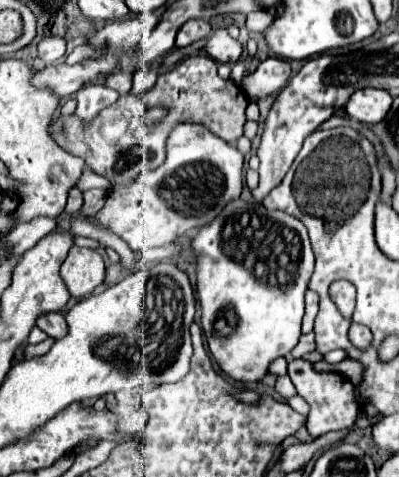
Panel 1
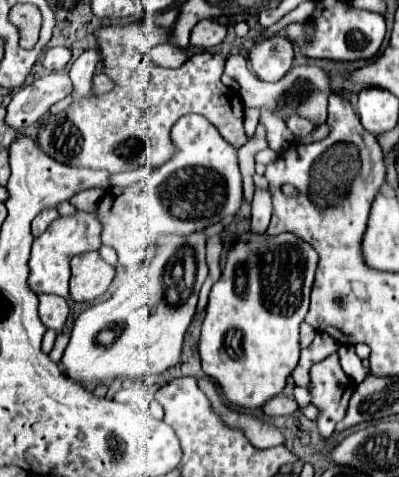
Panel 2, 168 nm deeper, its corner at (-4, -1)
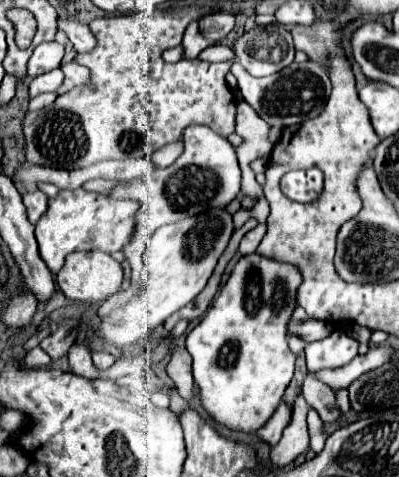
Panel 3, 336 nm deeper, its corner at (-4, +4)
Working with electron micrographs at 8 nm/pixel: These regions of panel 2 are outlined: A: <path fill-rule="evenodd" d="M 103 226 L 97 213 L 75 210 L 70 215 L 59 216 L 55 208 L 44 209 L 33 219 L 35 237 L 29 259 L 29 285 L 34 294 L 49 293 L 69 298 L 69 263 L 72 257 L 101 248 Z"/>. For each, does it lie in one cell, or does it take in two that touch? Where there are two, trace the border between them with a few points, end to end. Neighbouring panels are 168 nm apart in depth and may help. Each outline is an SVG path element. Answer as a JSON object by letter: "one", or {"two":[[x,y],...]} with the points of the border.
{"A":{"two":[[59,216],[47,227],[35,238]]}}

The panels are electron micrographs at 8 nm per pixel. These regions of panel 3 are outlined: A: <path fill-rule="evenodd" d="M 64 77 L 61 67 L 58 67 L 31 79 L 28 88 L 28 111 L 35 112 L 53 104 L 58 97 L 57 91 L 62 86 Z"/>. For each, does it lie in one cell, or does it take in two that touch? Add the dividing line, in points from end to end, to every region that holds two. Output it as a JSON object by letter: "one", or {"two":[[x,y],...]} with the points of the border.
{"A":{"two":[[56,92],[42,92],[29,99]]}}

